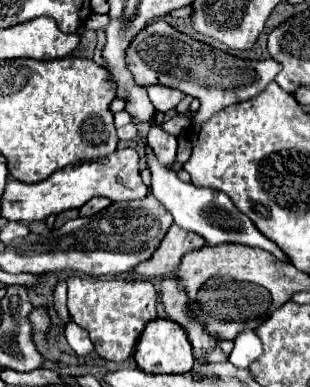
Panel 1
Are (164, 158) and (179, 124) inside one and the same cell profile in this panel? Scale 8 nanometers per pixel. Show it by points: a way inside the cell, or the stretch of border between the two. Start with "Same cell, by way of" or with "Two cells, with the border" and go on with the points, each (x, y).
Two cells, with the border (161, 126), (163, 130), (169, 132), (170, 134), (173, 134), (174, 136), (176, 136), (176, 138), (178, 138)

